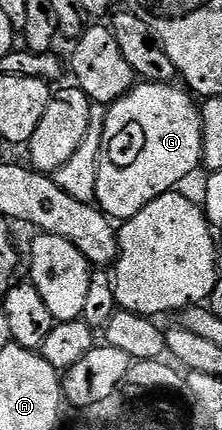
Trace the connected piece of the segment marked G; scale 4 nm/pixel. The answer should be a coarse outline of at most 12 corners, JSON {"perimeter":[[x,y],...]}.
{"perimeter":[[187,89],[107,107],[95,205],[132,219],[201,169]]}

